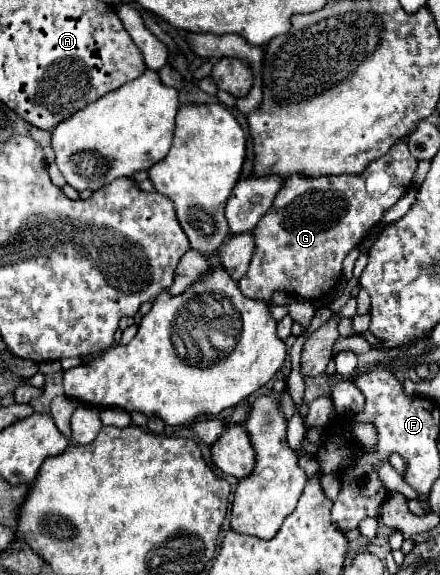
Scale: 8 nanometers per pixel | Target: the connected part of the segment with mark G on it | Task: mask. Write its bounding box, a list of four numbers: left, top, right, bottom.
[239,140,417,300]

